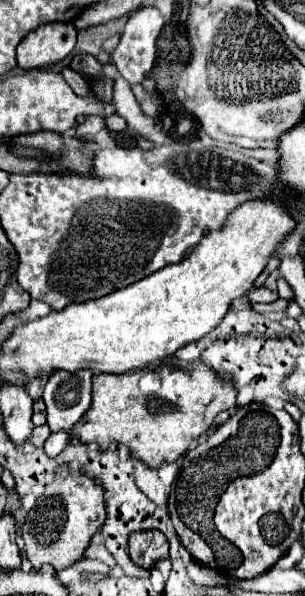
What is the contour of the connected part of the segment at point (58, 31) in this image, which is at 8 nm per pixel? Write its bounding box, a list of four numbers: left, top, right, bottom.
[17,23,75,71]

